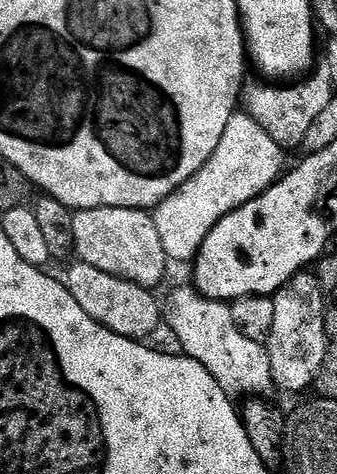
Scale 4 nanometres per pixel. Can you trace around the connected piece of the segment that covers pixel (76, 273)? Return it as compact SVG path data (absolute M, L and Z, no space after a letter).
M78 261L72 263L65 276L67 288L69 293L73 293L77 305L81 305L81 309L85 309L85 313L89 313L93 321L121 337L136 341L150 340L150 335L158 329L159 323L161 327L165 311L154 290L118 279L109 273L101 273L101 269L93 269L93 265L85 265Z

